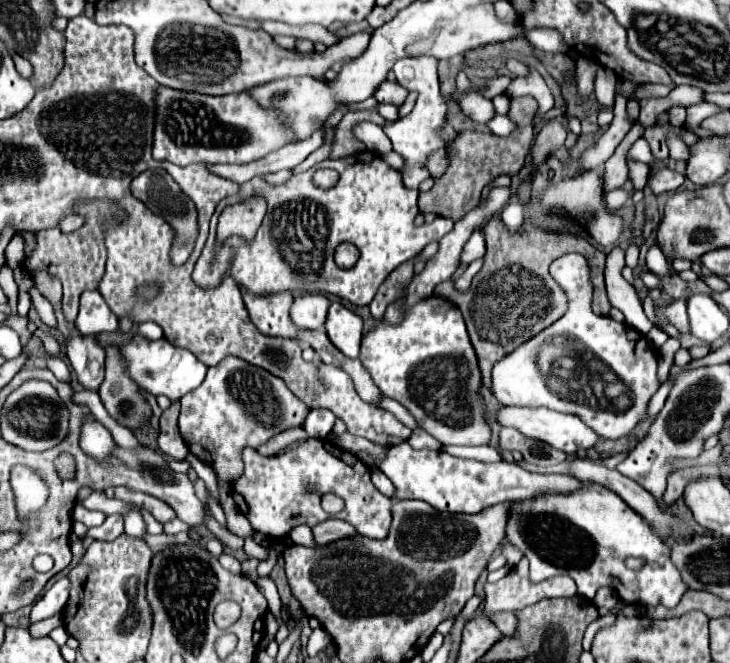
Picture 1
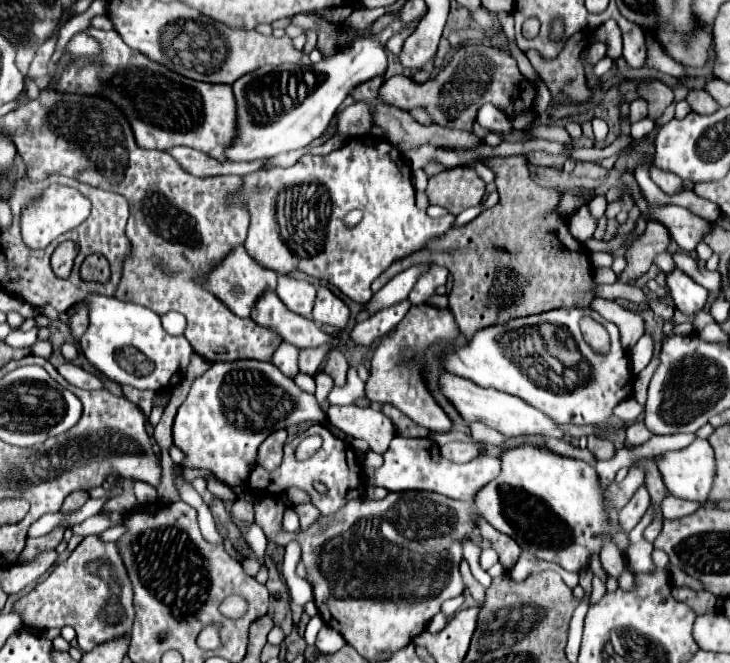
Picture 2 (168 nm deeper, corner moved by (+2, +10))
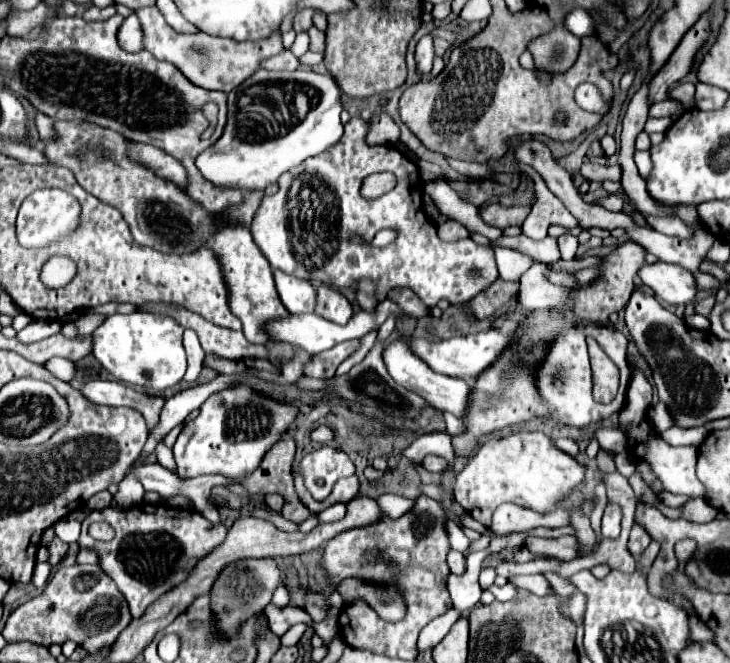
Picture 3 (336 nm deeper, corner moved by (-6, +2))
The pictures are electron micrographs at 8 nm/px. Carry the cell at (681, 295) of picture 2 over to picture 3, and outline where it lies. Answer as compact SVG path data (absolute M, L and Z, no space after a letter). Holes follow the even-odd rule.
M663 261L653 265L645 263L639 269L639 277L647 287L653 289L655 297L669 305L685 305L695 301L695 279L691 273L687 273L687 269L679 269L679 265L667 265Z

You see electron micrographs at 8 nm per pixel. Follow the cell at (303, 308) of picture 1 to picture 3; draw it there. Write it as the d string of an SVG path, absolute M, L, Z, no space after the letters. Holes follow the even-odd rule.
M273 271L275 287L281 303L289 313L311 313L315 309L315 289L309 281L291 277L283 271Z

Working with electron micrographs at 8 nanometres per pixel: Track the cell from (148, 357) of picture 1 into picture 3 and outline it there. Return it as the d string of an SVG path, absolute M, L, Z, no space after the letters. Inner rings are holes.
M133 311L129 315L111 315L93 333L93 355L119 381L143 389L175 387L187 371L187 355L181 343L183 327L169 315Z

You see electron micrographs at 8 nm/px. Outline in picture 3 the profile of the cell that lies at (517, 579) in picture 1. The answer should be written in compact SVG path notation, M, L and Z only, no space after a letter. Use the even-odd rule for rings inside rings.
M545 573L545 577L553 585L553 589L555 589L557 595L571 595L571 593L577 591L577 587L573 587L567 579L563 579L563 577L555 575L555 573Z

